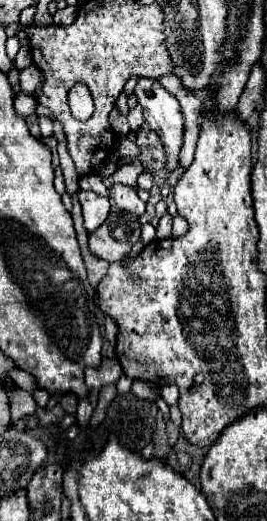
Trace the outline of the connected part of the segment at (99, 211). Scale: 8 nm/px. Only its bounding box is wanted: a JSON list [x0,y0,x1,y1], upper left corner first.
[78,190,110,232]

